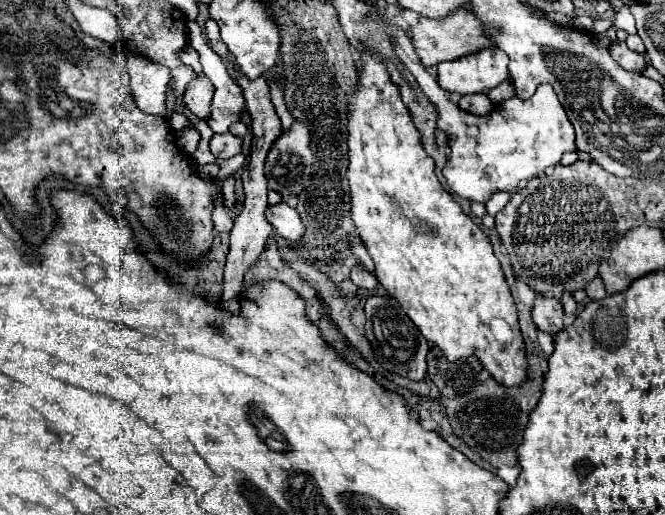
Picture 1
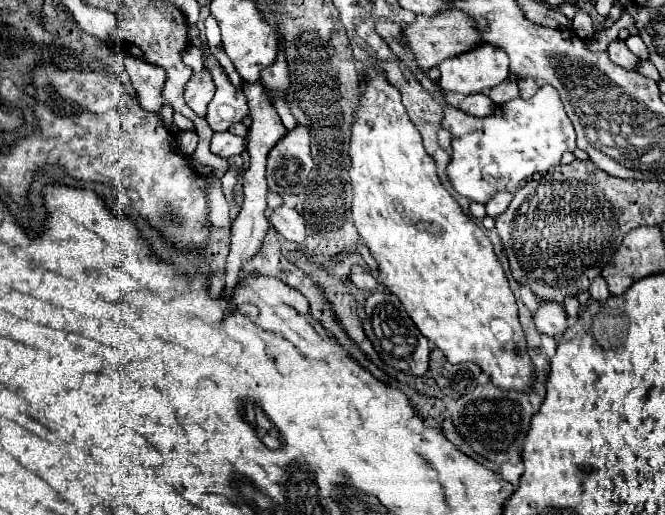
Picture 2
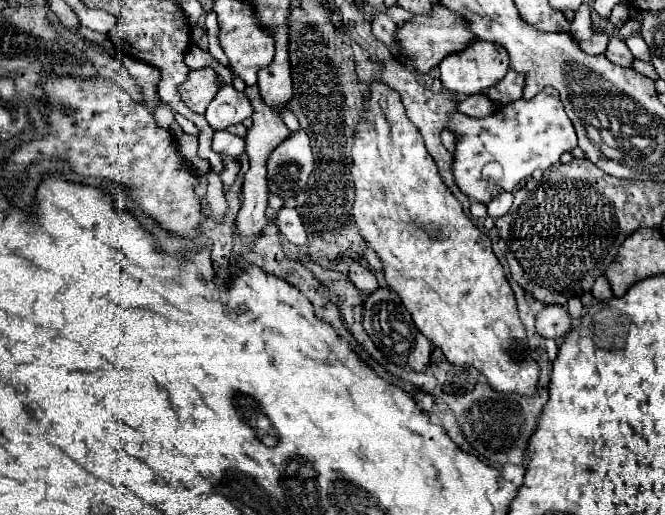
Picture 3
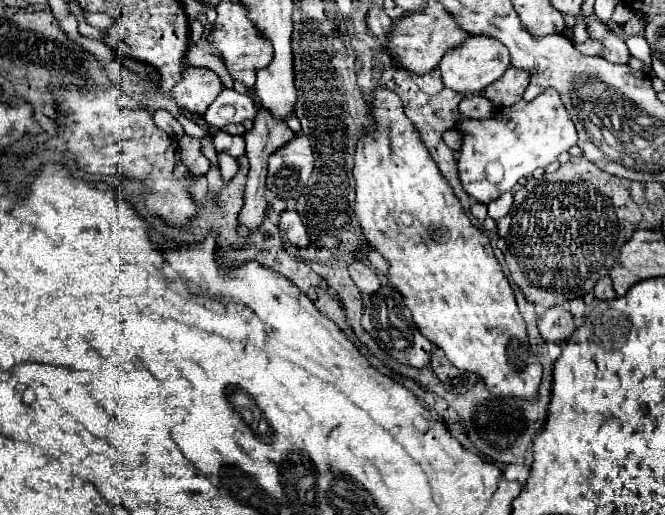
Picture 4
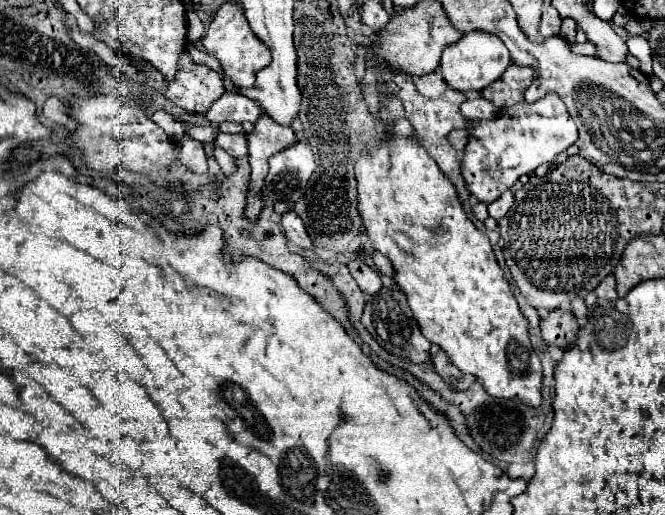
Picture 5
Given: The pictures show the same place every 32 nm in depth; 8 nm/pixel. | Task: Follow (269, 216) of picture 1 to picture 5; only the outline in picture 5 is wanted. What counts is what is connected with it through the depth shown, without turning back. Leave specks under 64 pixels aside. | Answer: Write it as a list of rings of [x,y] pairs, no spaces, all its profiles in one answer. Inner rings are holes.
[[[290,210],[290,212],[286,212],[284,216],[282,216],[282,230],[284,230],[284,234],[286,234],[286,238],[294,244],[294,246],[298,246],[298,248],[312,248],[312,240],[310,240],[310,236],[308,236],[308,232],[306,232],[306,228],[304,228],[304,222],[300,220],[300,216],[294,212],[294,210]]]

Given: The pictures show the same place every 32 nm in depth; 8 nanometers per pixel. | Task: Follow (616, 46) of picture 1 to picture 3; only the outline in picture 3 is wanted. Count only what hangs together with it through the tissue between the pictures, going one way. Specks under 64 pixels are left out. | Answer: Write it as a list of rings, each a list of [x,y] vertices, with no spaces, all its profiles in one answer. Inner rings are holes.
[[[610,36],[610,40],[608,40],[608,48],[606,48],[604,54],[606,54],[606,58],[608,58],[610,62],[620,64],[620,66],[630,66],[632,60],[634,60],[634,56],[632,56],[630,50],[626,48],[624,40],[620,40],[618,36]]]

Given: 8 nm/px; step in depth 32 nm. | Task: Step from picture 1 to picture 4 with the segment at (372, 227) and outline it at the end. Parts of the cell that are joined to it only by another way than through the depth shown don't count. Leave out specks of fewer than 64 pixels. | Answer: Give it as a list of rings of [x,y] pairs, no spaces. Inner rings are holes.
[[[378,88],[374,92],[374,110],[372,110],[372,118],[374,118],[374,126],[370,128],[370,136],[364,138],[360,144],[358,144],[358,150],[356,150],[356,156],[354,156],[354,180],[356,180],[356,216],[358,216],[358,222],[364,230],[364,236],[368,238],[368,242],[372,244],[374,250],[378,250],[388,262],[390,262],[390,282],[392,286],[398,288],[398,292],[404,296],[406,300],[406,306],[410,308],[412,316],[414,316],[414,322],[418,326],[418,330],[432,342],[436,344],[438,348],[444,350],[446,358],[460,370],[466,370],[466,372],[474,372],[478,374],[486,388],[494,394],[494,396],[518,396],[518,398],[526,398],[526,400],[534,400],[538,398],[538,386],[540,386],[540,380],[542,380],[542,364],[540,360],[530,352],[530,344],[528,344],[528,334],[526,334],[526,322],[522,320],[520,312],[518,312],[518,306],[516,306],[516,300],[514,300],[514,290],[510,288],[496,256],[494,256],[494,250],[490,246],[490,238],[480,232],[472,222],[470,218],[466,216],[466,212],[462,210],[462,204],[460,200],[456,198],[454,190],[450,190],[450,184],[446,182],[446,178],[442,178],[436,162],[432,160],[432,156],[428,154],[428,150],[424,148],[420,136],[416,134],[416,128],[412,126],[412,122],[406,118],[404,114],[404,106],[402,106],[402,100],[398,98],[398,94],[386,90],[386,88]]]

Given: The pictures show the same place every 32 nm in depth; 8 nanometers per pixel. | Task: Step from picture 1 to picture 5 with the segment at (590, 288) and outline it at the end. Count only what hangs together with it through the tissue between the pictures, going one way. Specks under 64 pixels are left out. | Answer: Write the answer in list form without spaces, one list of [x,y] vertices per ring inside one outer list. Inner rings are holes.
[[[612,274],[606,276],[606,278],[598,284],[598,288],[596,288],[594,292],[596,292],[596,296],[598,296],[600,300],[616,300],[618,294],[616,294],[616,280],[614,280],[614,276],[612,276]]]

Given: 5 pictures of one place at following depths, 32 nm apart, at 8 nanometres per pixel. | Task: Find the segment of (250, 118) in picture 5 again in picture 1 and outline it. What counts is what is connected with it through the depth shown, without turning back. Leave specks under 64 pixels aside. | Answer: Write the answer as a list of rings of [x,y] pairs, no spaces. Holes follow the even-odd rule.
[[[187,21],[186,27],[188,45],[198,50],[202,70],[216,86],[212,106],[210,106],[212,110],[210,110],[210,116],[206,118],[206,122],[214,132],[220,132],[220,134],[228,132],[228,126],[232,122],[238,122],[242,118],[242,114],[246,112],[242,88],[238,84],[234,84],[234,80],[228,76],[226,68],[222,66],[218,56],[208,46],[196,21]]]

